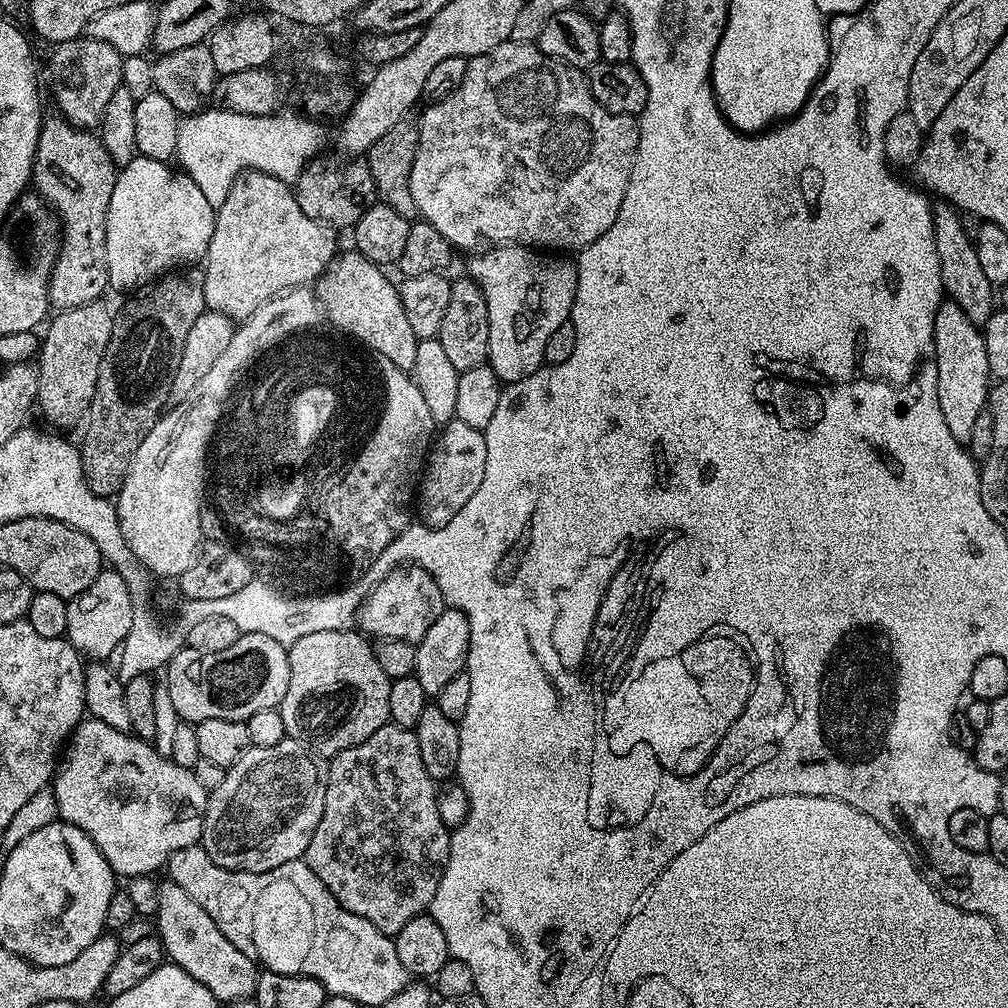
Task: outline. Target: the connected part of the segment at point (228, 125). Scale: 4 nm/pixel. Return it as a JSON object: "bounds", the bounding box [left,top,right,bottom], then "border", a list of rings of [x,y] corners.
{"bounds":[175,110,324,206],"border":[[[201,110],[195,114],[188,114],[183,117],[181,123],[178,124],[178,146],[176,147],[175,159],[181,160],[183,171],[190,174],[190,179],[194,182],[194,186],[198,186],[202,190],[202,194],[208,196],[208,201],[214,206],[219,206],[224,200],[226,194],[230,194],[230,190],[234,186],[234,182],[242,175],[243,172],[253,170],[255,172],[265,172],[274,178],[285,182],[295,182],[298,177],[304,173],[304,167],[308,165],[309,160],[317,155],[316,152],[324,144],[324,132],[319,128],[317,121],[311,115],[303,114],[299,116],[296,112],[284,112],[285,110],[277,110],[271,116],[255,116],[254,114],[234,114],[233,112],[225,112],[223,110]]]}

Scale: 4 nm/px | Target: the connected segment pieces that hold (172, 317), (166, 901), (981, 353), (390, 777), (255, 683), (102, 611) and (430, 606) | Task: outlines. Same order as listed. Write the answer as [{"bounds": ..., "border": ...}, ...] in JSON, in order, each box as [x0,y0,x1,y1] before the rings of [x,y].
[{"bounds":[78,274,206,496],"border":[[[168,274],[157,279],[147,290],[133,295],[133,300],[115,317],[116,325],[104,352],[92,404],[87,410],[88,429],[84,432],[84,445],[80,444],[78,448],[86,482],[96,495],[119,496],[126,474],[130,474],[134,454],[138,454],[138,446],[142,446],[142,438],[154,430],[162,413],[169,407],[174,374],[182,358],[182,346],[186,346],[186,334],[190,334],[190,326],[194,326],[198,314],[206,311],[203,283],[180,275],[184,274]]]},{"bounds":[154,882,261,1002],"border":[[[171,882],[160,884],[154,924],[158,929],[158,939],[164,946],[165,957],[186,970],[190,978],[202,982],[216,1000],[234,1002],[238,998],[251,1000],[255,997],[261,973],[256,961],[246,958],[246,954],[242,954],[242,950],[238,950],[238,946],[234,946],[218,926],[214,926],[210,914],[206,914],[206,910],[202,910],[202,906],[182,890],[182,886]]]},{"bounds":[934,299,990,445],"border":[[[945,299],[934,318],[934,350],[936,351],[936,369],[938,370],[938,406],[942,406],[942,418],[946,418],[946,426],[950,434],[962,445],[967,445],[974,434],[974,422],[986,410],[990,391],[990,373],[986,362],[986,346],[983,331],[966,314],[962,314],[962,306]]]},{"bounds":[303,722,450,938],"border":[[[391,722],[374,730],[374,734],[370,734],[370,738],[366,738],[366,742],[362,742],[358,746],[350,746],[331,757],[328,764],[326,806],[322,810],[322,818],[310,838],[310,846],[305,850],[303,859],[310,866],[310,870],[314,870],[314,874],[318,874],[318,878],[322,878],[329,896],[336,898],[351,914],[356,914],[372,922],[378,930],[391,938],[400,933],[402,926],[406,926],[406,922],[410,922],[410,918],[425,915],[431,909],[432,899],[438,890],[438,882],[442,878],[444,869],[448,867],[450,829],[444,825],[438,814],[437,795],[437,781],[432,780],[430,774],[426,774],[426,766],[422,763],[422,753],[418,750],[418,738],[415,731],[411,728],[400,728]]]},{"bounds":[166,632,290,726],"border":[[[253,632],[241,634],[238,642],[234,642],[234,646],[218,650],[218,654],[202,654],[202,650],[184,646],[167,663],[167,672],[166,687],[170,694],[170,702],[174,702],[174,710],[178,710],[181,721],[193,726],[198,722],[206,722],[206,718],[230,718],[247,722],[251,716],[258,714],[258,710],[276,708],[286,694],[286,686],[290,686],[287,647],[274,642],[272,636]]]},{"bounds":[66,570,135,662],"border":[[[102,570],[98,578],[94,578],[94,582],[86,586],[86,590],[82,590],[82,594],[68,601],[66,639],[74,645],[81,657],[92,662],[107,661],[107,656],[117,655],[118,649],[130,633],[135,611],[130,590],[122,578],[113,570]]]},{"bounds":[358,566,445,644],"border":[[[401,566],[364,597],[358,613],[358,628],[361,633],[372,638],[405,640],[416,644],[426,634],[426,630],[434,626],[434,618],[438,618],[445,607],[442,590],[438,590],[438,582],[434,582],[429,572],[415,566]]]}]

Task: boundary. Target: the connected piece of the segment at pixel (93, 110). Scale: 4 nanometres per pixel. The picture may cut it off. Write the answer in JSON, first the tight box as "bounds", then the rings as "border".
{"bounds":[48,38,124,130],"border":[[[77,38],[55,45],[48,72],[52,75],[52,96],[56,99],[59,115],[81,130],[92,130],[106,114],[114,90],[122,87],[124,57],[114,46],[91,38]]]}

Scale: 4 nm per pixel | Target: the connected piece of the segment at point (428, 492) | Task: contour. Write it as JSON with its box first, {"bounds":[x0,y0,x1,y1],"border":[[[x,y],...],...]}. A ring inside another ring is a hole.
{"bounds":[418,419,486,528],"border":[[[455,419],[439,429],[434,443],[428,453],[424,475],[420,477],[418,489],[418,516],[429,528],[441,528],[470,502],[474,490],[482,486],[482,474],[486,474],[486,438],[481,429],[466,426],[466,422]]]}

